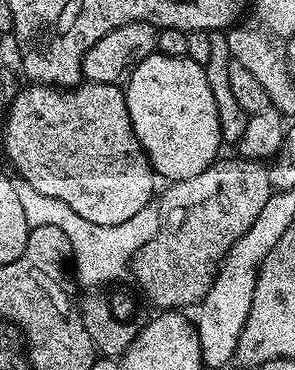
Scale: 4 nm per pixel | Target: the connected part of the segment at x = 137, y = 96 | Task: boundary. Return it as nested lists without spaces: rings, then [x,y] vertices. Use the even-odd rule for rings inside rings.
[[[158,53],[145,57],[145,61],[141,61],[141,65],[137,65],[137,69],[133,69],[131,78],[125,84],[127,93],[127,104],[129,105],[129,121],[133,121],[133,133],[137,133],[137,141],[141,141],[141,145],[145,149],[145,153],[149,157],[152,169],[155,170],[156,176],[167,178],[167,181],[177,179],[188,179],[189,177],[197,177],[197,173],[201,173],[205,169],[209,169],[209,165],[220,158],[221,151],[221,129],[217,121],[217,105],[213,101],[213,89],[209,89],[209,81],[207,80],[207,68],[197,65],[197,61],[186,57],[165,57]]]

